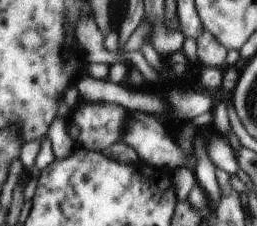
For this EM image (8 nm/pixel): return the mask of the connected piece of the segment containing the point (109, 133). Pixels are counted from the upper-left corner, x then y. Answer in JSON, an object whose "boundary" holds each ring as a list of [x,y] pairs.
{"boundary":[[[82,103],[68,119],[78,127],[77,145],[100,152],[114,141],[120,141],[126,111],[112,103]]]}

